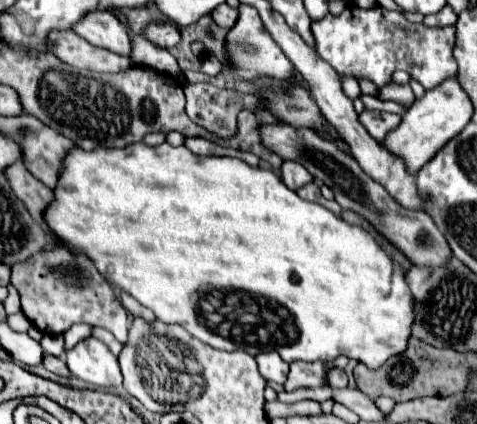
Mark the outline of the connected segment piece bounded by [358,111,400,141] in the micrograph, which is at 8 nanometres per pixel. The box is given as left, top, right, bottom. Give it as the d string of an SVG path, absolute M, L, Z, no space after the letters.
M364 111L364 113L360 113L358 119L360 119L360 123L366 127L366 131L376 141L384 139L384 135L388 131L392 131L400 123L400 115L392 115L392 113L388 113L388 115L374 115L370 111Z

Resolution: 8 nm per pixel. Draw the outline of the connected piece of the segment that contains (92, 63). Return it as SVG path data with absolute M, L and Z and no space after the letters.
M54 31L48 35L52 43L50 51L64 63L86 69L86 71L100 71L100 73L120 73L132 65L128 57L116 55L108 49L100 49L90 45L86 39L74 35L74 31Z

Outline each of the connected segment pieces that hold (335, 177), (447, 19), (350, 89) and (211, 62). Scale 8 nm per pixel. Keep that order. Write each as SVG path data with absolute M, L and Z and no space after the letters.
M262 125L260 135L264 145L270 151L276 151L282 159L292 159L302 163L314 179L320 179L324 185L328 185L336 193L336 201L342 209L352 209L358 215L362 215L366 221L370 221L388 241L392 241L414 265L420 267L438 267L448 261L452 255L444 235L438 231L432 219L424 215L422 211L406 209L400 203L396 203L390 193L376 183L370 175L366 175L356 159L338 149L334 143L322 139L314 131L308 129L294 129L288 125Z
M446 5L440 13L424 17L422 23L424 23L426 27L452 27L452 25L456 23L456 19L458 19L458 15L452 11L452 7Z
M341 75L340 79L342 82L342 88L344 93L352 100L359 98L359 96L361 95L361 89L356 79L344 77Z
M211 52L208 53L206 61L203 61L200 71L209 76L217 76L223 72L223 65Z

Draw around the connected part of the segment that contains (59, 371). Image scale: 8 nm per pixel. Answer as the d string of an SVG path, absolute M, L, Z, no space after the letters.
M46 355L46 357L44 357L44 367L46 367L48 371L52 371L52 373L64 377L64 379L70 379L70 377L72 377L70 371L68 371L68 367L66 367L66 363L64 363L62 359L58 359L58 357Z

